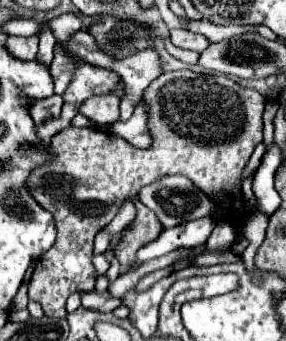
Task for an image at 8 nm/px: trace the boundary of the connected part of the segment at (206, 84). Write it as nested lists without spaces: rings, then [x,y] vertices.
[[[188,69],[168,71],[154,79],[142,95],[142,101],[150,105],[150,149],[136,149],[126,139],[106,135],[106,131],[94,127],[69,126],[56,133],[52,147],[58,157],[42,169],[32,171],[30,193],[54,215],[58,237],[56,243],[36,261],[28,283],[28,299],[40,303],[48,317],[66,317],[66,311],[72,313],[80,307],[82,293],[74,291],[92,291],[94,287],[96,293],[106,293],[108,279],[106,275],[96,279],[92,265],[92,241],[94,235],[118,215],[126,199],[134,204],[136,216],[124,229],[115,256],[122,265],[121,275],[136,268],[136,251],[157,239],[162,230],[156,214],[142,205],[138,193],[160,177],[188,177],[210,197],[216,209],[220,209],[222,219],[240,227],[248,219],[250,209],[246,207],[248,201],[244,195],[234,191],[234,187],[250,159],[250,133],[258,133],[258,95],[258,91],[244,89],[224,75],[204,75]]]

